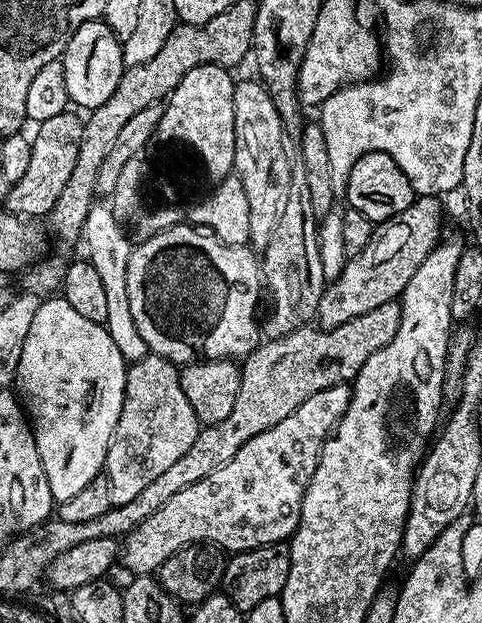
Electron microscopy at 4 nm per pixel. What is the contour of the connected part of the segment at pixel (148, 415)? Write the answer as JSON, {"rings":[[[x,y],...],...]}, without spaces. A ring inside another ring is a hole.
{"rings":[[[152,353],[142,354],[136,361],[130,362],[125,373],[123,409],[119,413],[119,421],[115,425],[115,433],[109,442],[107,457],[105,458],[105,466],[103,468],[103,473],[111,485],[111,501],[113,502],[113,506],[122,507],[127,501],[134,499],[141,490],[147,489],[147,485],[151,485],[151,481],[155,481],[155,477],[161,476],[171,465],[175,465],[175,461],[179,461],[179,457],[183,457],[183,453],[187,453],[187,449],[191,449],[191,445],[195,442],[198,430],[199,424],[195,417],[195,409],[191,409],[191,403],[187,401],[187,397],[181,388],[181,372],[178,364],[173,363],[170,359],[163,358],[161,355],[154,355]]]}

